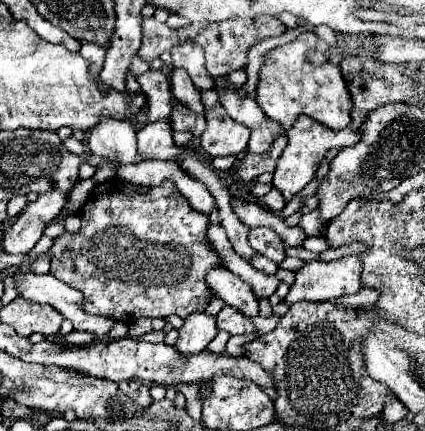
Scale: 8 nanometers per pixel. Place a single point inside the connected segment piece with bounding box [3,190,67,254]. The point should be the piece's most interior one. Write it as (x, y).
(28, 227)

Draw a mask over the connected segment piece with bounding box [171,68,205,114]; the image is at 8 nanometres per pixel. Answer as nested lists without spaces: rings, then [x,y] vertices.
[[[175,68],[171,72],[171,92],[189,110],[193,110],[197,114],[205,114],[205,106],[201,102],[201,92],[195,88],[195,84],[191,82],[189,74],[183,68]]]

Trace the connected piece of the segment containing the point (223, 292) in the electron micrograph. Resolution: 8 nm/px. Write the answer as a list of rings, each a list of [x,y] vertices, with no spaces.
[[[227,268],[211,270],[207,274],[207,284],[215,292],[215,296],[219,296],[225,304],[233,306],[247,318],[259,316],[259,300],[253,294],[253,290],[249,288],[249,284],[245,284],[239,276],[235,276]]]

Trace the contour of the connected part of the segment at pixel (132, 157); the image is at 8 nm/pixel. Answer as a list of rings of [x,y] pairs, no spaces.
[[[103,118],[97,128],[89,130],[87,144],[91,154],[115,160],[119,164],[137,164],[145,160],[145,156],[137,150],[133,124],[127,120]]]

